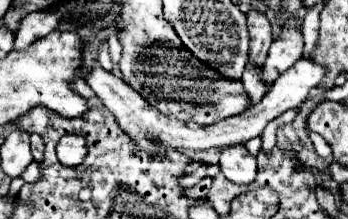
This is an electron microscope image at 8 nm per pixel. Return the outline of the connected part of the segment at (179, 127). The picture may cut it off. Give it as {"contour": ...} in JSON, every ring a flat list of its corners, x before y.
{"contour":[[299,59,291,69,287,69,281,79,277,79,273,83,273,87,263,95,261,103,249,107,247,111,243,111,241,115,233,115,229,119,223,119,221,123,209,125,209,127,201,127,195,123,185,123,185,121,177,121,177,119,169,119,167,115,161,115,145,97,141,97,141,93,133,91,133,87,129,87,127,83,123,83,123,79,117,73,107,73,105,69,101,69,101,65,97,65,91,73,89,73,89,87,95,91,95,95,103,101,103,105,113,111,113,115,119,121,119,127,123,127,129,137,145,151,167,151,167,149,175,149,181,153,187,151,199,151,199,149,209,149,209,147,229,147,235,143,247,143,253,137,261,137,265,125,269,121,273,121,275,117,279,117,281,113,285,113,287,109,293,109,297,105,301,105,309,91,313,87,317,87,321,83,325,75,325,69,315,65,309,59]]}

